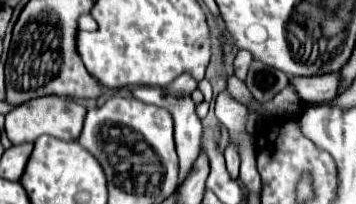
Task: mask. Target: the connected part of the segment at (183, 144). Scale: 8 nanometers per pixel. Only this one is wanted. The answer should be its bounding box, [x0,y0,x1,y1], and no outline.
[133,87,201,181]

